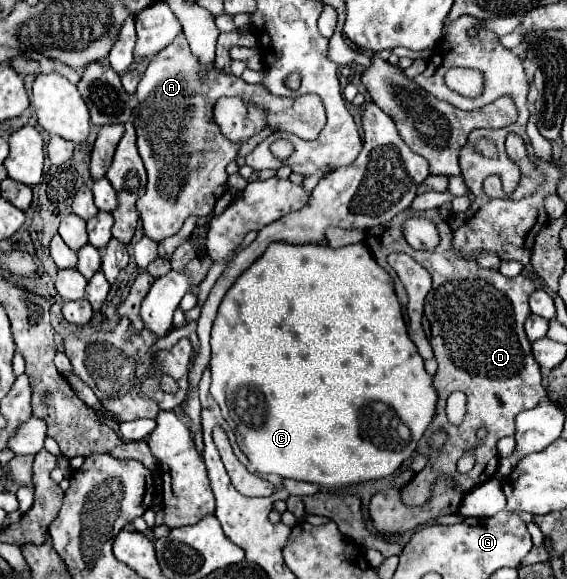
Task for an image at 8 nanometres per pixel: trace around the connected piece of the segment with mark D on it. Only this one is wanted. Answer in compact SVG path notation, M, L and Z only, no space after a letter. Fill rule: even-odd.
M409 207L401 211L399 215L395 215L391 223L383 227L367 229L365 245L369 247L375 261L383 269L389 267L387 263L389 253L407 253L415 261L419 261L433 277L433 289L425 299L423 313L427 321L431 323L431 347L439 363L437 375L433 377L433 387L439 399L437 399L435 417L417 446L418 453L423 453L429 458L428 463L421 473L417 473L401 489L401 501L407 507L419 507L427 503L431 495L431 483L441 473L453 475L455 483L467 493L473 487L495 477L497 467L499 467L495 443L501 437L515 433L515 415L525 409L537 407L537 403L545 397L545 387L541 383L541 367L533 359L531 343L523 329L525 319L531 315L529 295L535 291L535 285L529 277L517 275L509 279L509 277L503 277L499 271L481 269L475 261L465 261L457 257L451 245L451 229L447 221L441 219L437 209L415 211ZM413 215L425 215L431 221L435 219L435 225L443 227L443 241L437 245L435 251L415 251L403 239L403 233L401 233L403 219L409 219ZM453 391L463 391L467 395L467 413L461 425L449 423L445 415L445 401ZM437 429L447 431L449 439L439 453L433 453L429 451L425 441ZM479 429L485 429L487 433L485 439L481 441L477 439ZM467 449L475 449L475 467L463 475L457 471L457 459Z

